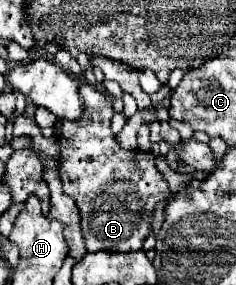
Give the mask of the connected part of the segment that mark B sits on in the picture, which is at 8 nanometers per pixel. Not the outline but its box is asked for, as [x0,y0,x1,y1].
[60,83,170,251]

